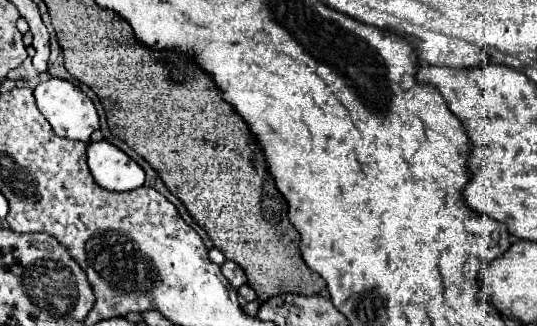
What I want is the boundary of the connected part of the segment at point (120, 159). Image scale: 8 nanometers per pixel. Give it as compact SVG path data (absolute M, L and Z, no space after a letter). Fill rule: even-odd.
M107 140L89 144L87 164L95 182L111 192L135 190L145 182L145 170Z

